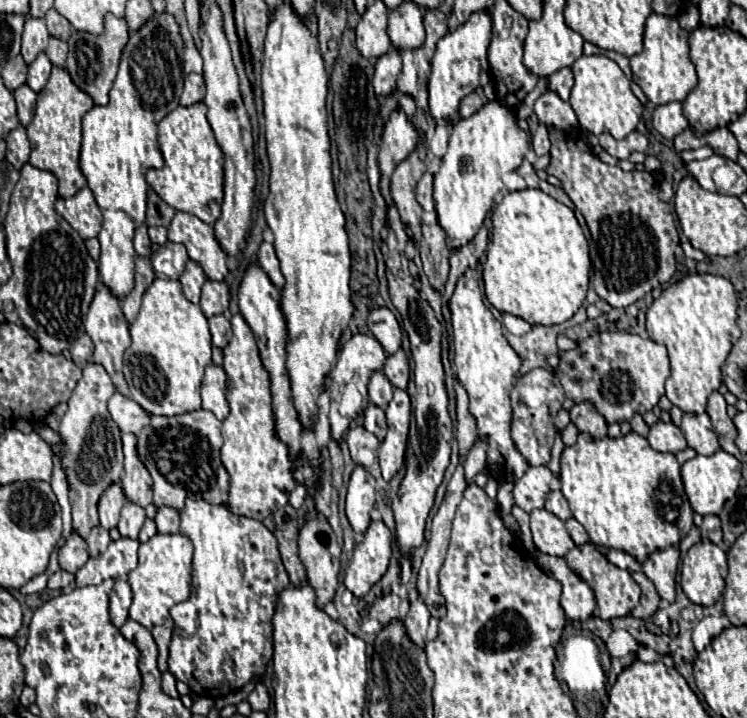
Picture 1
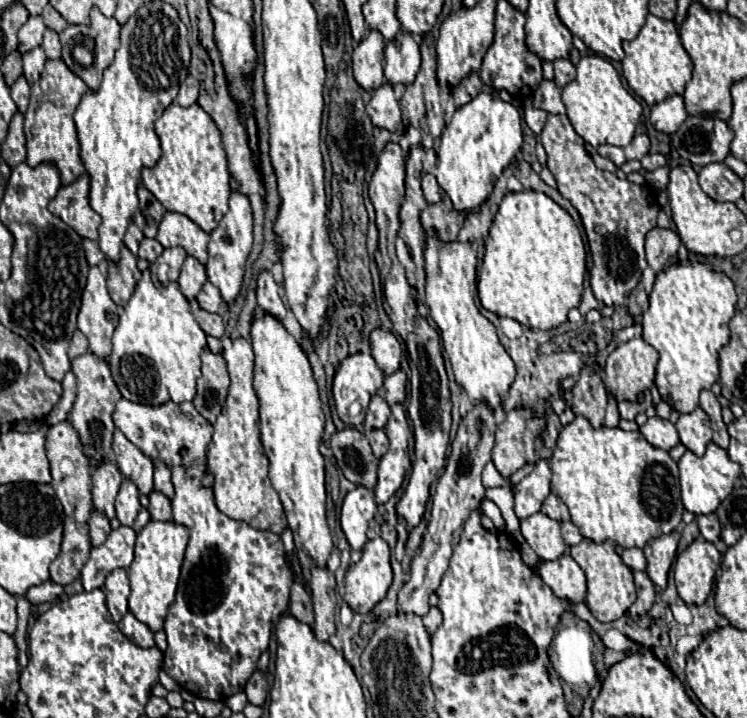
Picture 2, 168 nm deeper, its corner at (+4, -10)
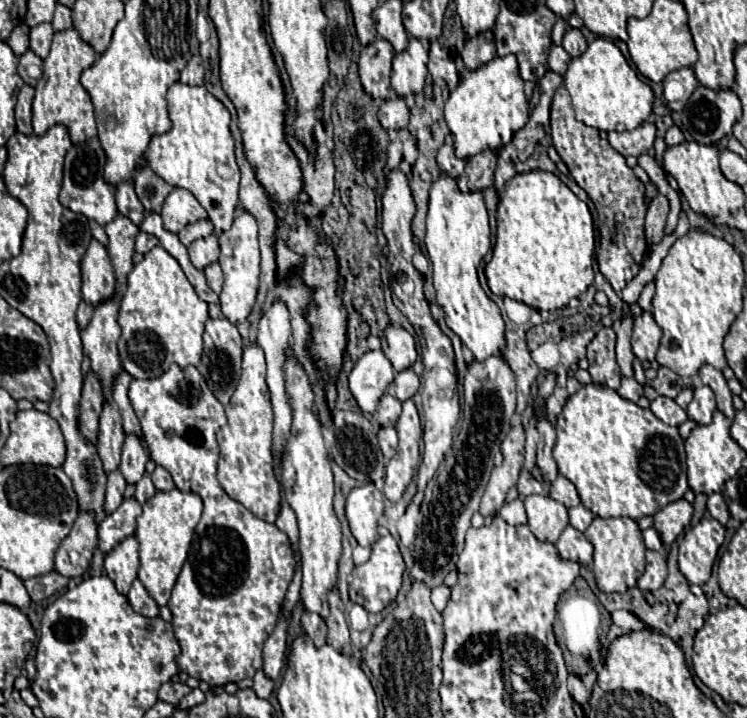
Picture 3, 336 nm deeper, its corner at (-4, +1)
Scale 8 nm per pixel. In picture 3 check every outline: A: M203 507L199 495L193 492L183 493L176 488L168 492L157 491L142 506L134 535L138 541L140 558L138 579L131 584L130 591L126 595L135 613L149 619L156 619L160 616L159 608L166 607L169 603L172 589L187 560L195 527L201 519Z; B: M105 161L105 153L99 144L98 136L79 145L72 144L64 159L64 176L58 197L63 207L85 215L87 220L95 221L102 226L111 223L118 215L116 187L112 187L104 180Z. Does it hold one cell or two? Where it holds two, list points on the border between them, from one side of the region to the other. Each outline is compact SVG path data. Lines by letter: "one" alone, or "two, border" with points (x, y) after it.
A: two, border (138, 577), (146, 592), (160, 607)
B: one

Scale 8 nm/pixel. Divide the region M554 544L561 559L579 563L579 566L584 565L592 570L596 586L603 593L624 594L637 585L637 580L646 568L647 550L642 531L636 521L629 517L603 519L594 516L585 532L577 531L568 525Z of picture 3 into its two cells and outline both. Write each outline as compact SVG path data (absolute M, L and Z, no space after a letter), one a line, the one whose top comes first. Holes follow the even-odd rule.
M594 516L584 534L594 547L592 573L597 588L603 593L624 594L628 589L635 587L646 568L647 552L642 531L639 530L636 521L629 517L603 519Z
M568 525L554 544L561 559L579 563L579 566L584 565L592 570L594 547L587 541L584 532Z

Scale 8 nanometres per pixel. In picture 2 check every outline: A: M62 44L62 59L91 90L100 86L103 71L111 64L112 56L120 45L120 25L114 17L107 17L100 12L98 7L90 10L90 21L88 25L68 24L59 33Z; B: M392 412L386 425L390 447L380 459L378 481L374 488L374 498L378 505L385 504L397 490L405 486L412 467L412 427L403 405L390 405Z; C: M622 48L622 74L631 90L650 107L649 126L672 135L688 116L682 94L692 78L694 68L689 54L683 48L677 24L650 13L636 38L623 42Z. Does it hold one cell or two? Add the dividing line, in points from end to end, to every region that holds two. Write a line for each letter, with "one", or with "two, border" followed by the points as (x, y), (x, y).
A: one
B: one
C: two, border (681, 95), (673, 93), (650, 107)

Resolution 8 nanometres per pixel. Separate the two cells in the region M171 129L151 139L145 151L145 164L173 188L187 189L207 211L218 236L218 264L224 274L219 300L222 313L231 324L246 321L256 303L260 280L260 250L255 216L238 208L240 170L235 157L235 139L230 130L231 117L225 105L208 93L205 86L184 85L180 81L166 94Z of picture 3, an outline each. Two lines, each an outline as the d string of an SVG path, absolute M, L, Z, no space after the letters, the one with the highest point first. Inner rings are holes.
M180 81L166 94L171 129L151 139L145 151L145 164L173 188L187 189L207 211L214 234L229 230L238 208L240 170L235 157L231 117L225 105L208 93L205 86L184 85Z
M237 208L231 228L218 235L220 247L218 264L224 274L223 289L218 296L222 313L227 320L231 321L231 324L246 321L256 303L260 280L258 229L255 216L243 208Z

